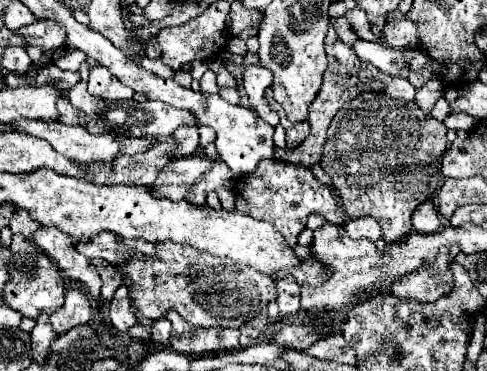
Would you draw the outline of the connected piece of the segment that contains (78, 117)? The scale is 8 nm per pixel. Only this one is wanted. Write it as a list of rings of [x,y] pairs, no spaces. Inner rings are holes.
[[[59,96],[57,110],[59,110],[59,122],[63,122],[63,124],[69,124],[69,126],[85,126],[87,124],[85,112],[71,106],[67,96]]]

